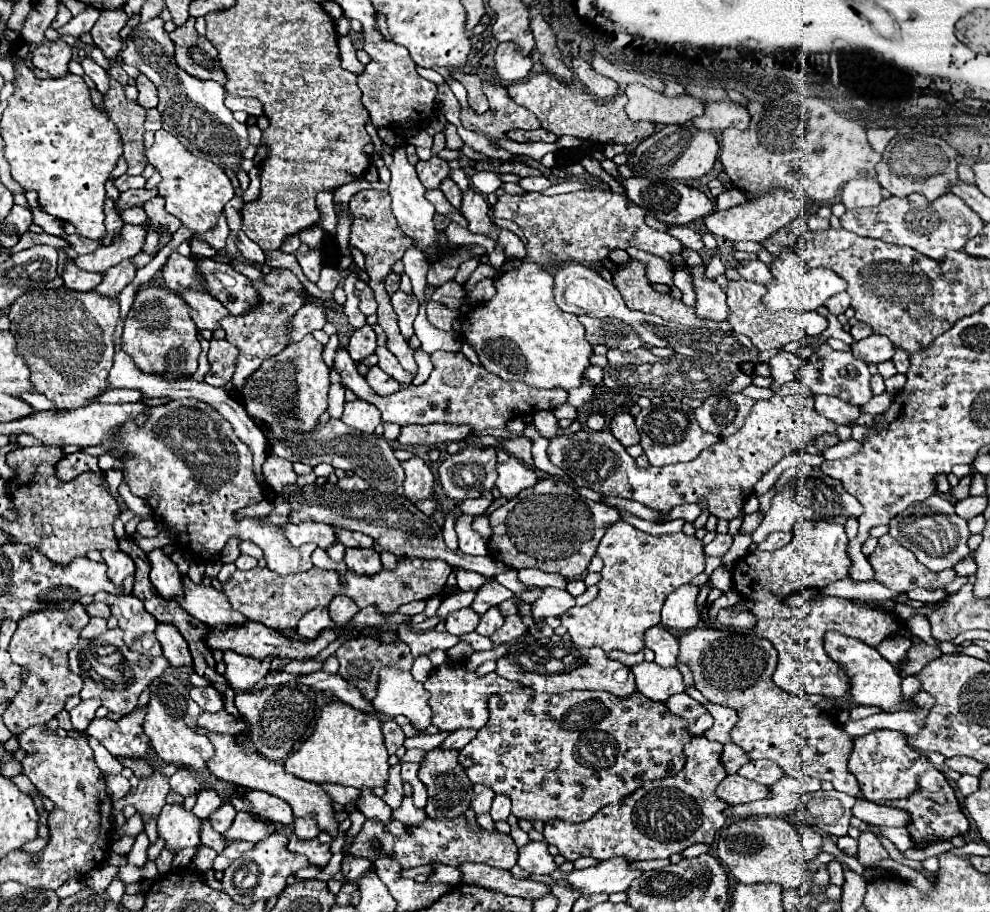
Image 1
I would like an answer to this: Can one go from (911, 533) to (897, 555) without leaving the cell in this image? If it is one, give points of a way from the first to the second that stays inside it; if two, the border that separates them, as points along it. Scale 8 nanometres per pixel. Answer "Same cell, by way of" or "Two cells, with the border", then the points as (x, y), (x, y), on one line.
Two cells, with the border (889, 533), (901, 546), (913, 552), (916, 559), (923, 566), (929, 568), (929, 570), (942, 572), (943, 570), (953, 569)

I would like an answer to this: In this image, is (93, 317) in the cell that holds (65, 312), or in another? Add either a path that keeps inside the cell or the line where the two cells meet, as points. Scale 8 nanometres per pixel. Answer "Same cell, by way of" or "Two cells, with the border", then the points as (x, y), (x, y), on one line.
Same cell, by way of (79, 316)

